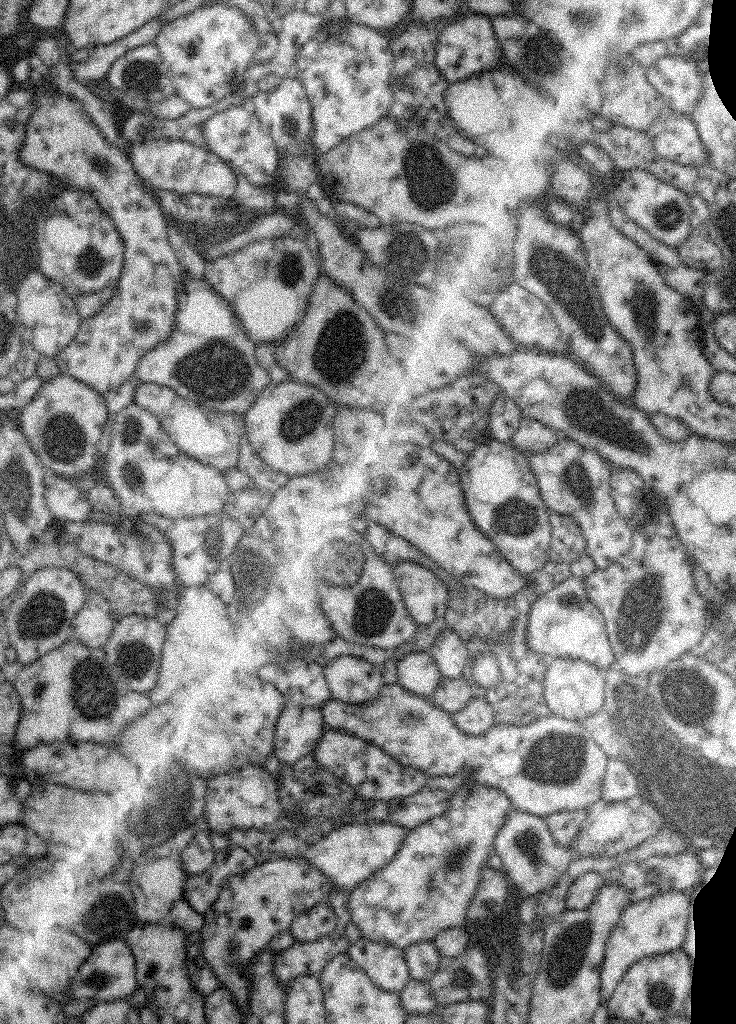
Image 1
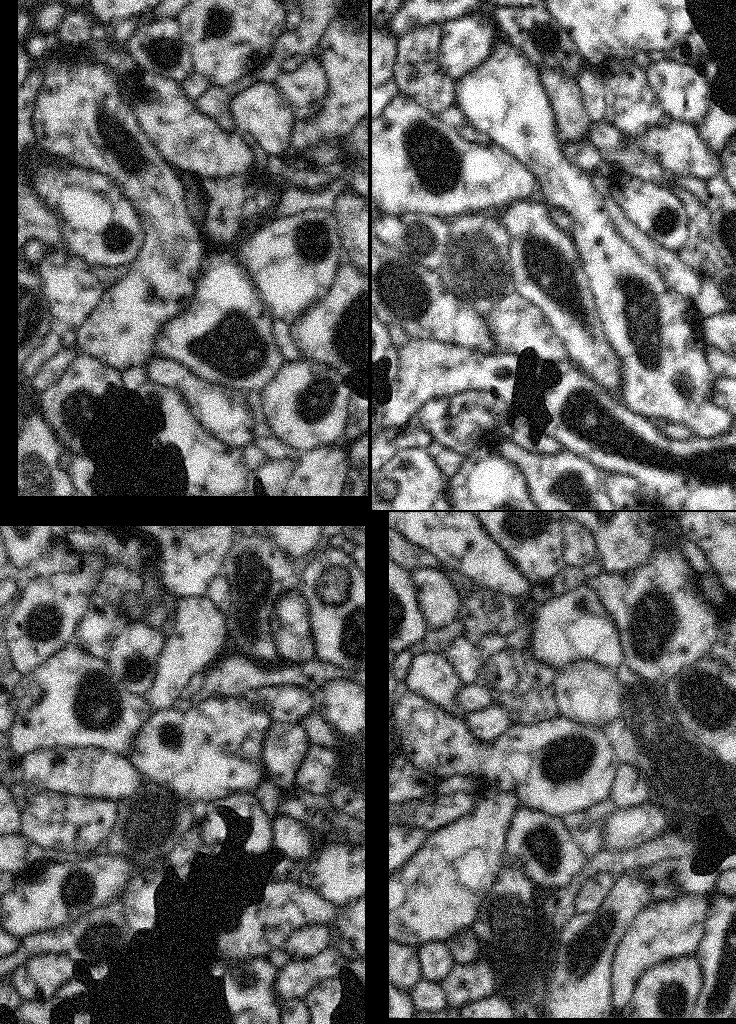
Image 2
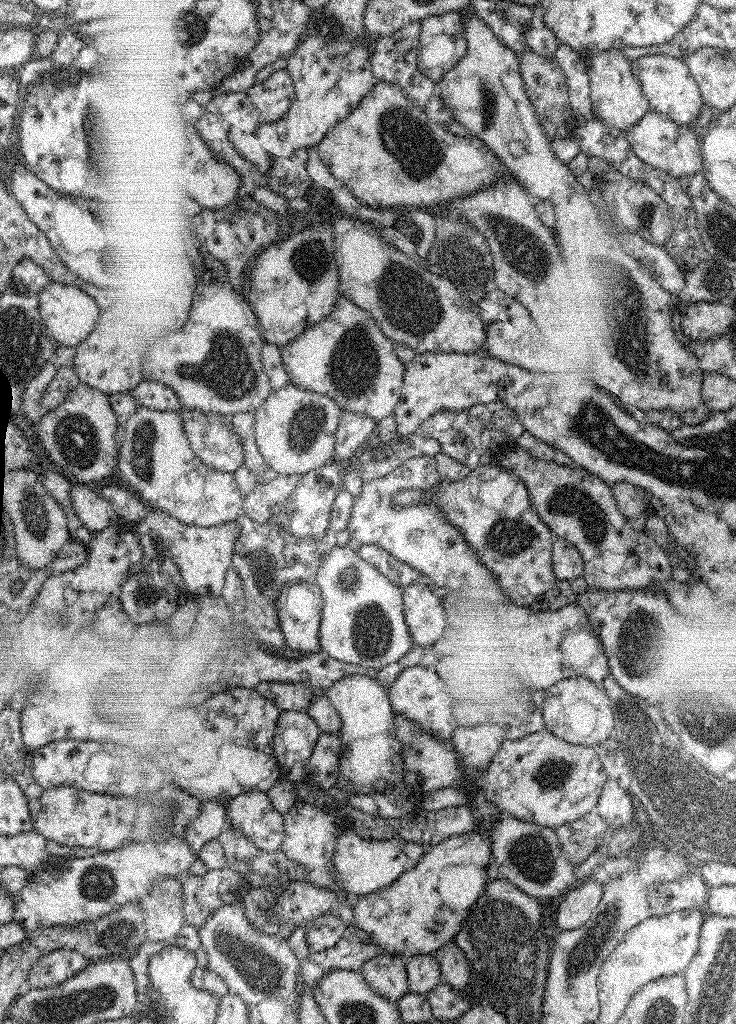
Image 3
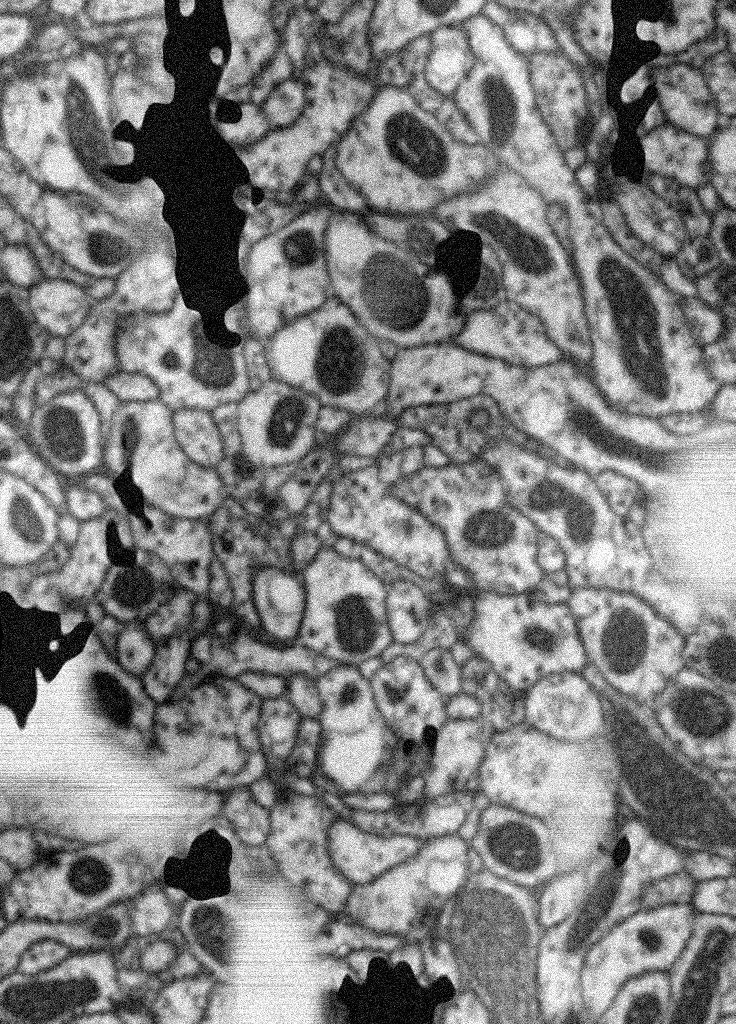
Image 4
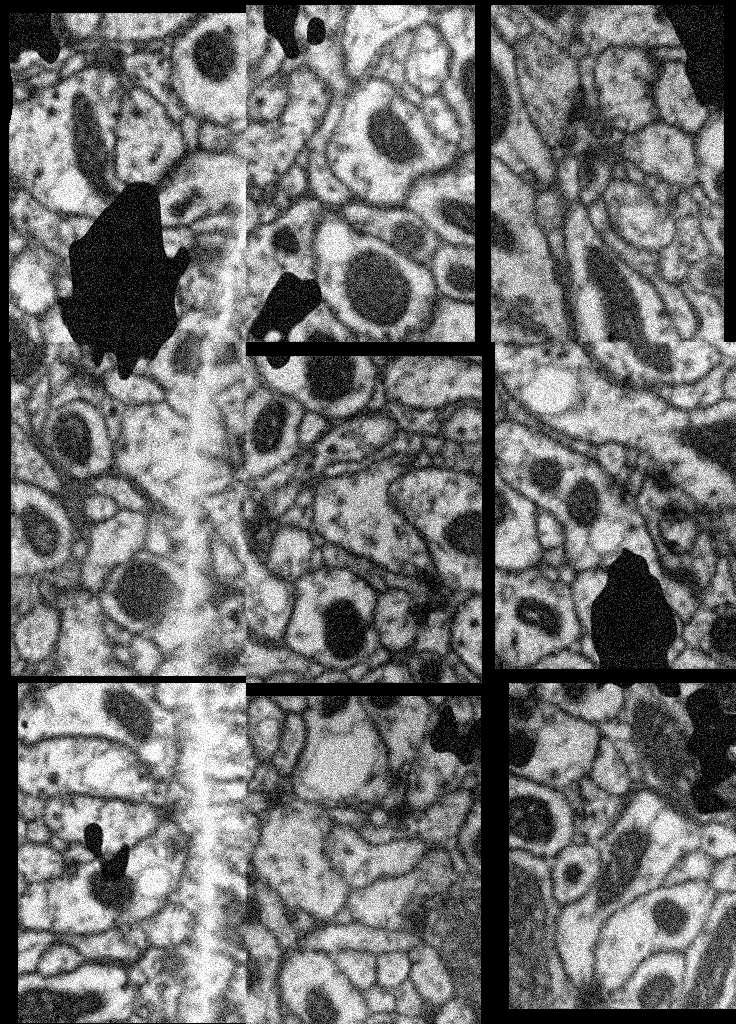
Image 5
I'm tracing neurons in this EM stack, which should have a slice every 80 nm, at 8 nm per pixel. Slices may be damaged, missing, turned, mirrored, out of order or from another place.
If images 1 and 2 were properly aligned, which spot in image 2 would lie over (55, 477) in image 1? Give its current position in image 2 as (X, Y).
(77, 453)

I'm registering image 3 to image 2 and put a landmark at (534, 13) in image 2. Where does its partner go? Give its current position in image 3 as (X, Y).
(517, 7)

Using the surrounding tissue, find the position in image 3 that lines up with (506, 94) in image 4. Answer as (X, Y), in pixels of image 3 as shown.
(493, 86)

